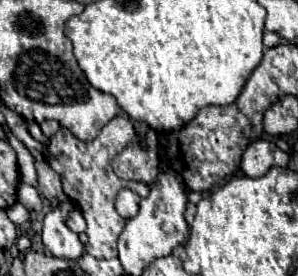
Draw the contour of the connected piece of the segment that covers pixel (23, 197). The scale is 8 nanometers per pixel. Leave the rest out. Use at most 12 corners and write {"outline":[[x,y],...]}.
{"outline":[[24,181],[18,185],[18,203],[28,211],[42,209],[40,193]]}

